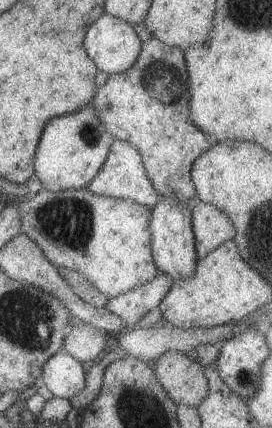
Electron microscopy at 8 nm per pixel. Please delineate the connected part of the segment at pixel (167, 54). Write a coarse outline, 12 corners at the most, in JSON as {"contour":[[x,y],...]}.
{"contour":[[142,41],[91,103],[158,195],[193,204],[211,144],[189,120],[184,51]]}

